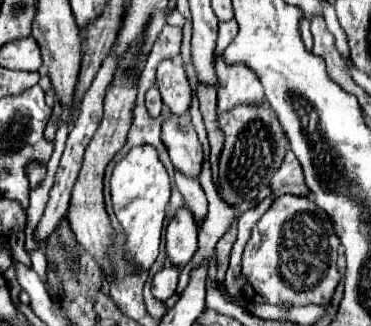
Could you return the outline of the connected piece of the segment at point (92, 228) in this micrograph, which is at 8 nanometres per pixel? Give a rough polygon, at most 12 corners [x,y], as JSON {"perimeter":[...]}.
{"perimeter":[[137,43],[105,93],[103,121],[87,145],[67,219],[77,243],[113,273],[115,229],[103,177],[127,143],[135,105]]}

